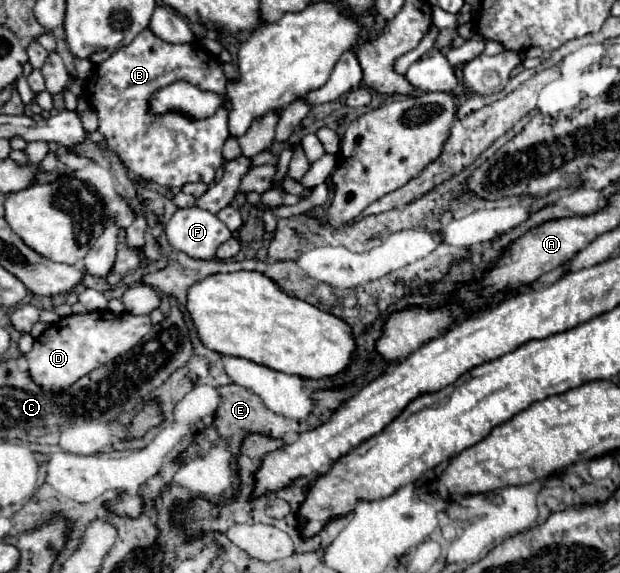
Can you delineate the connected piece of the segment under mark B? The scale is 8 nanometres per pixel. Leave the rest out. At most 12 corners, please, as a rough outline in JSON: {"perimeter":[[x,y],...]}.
{"perimeter":[[140,32],[86,84],[132,178],[210,184],[228,140],[208,118],[150,112],[172,82],[226,94],[200,44]]}

